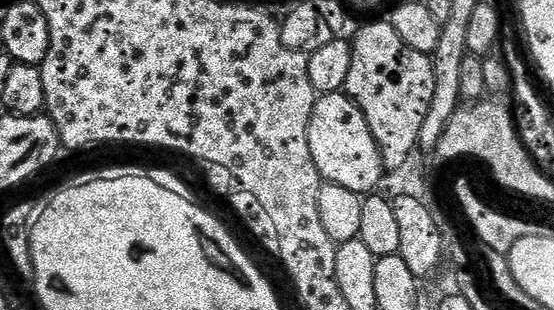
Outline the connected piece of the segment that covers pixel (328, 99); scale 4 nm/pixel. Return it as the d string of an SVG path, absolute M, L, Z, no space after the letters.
M343 91L331 92L320 96L314 106L314 114L310 114L310 154L314 158L314 166L318 166L321 181L334 186L346 186L346 190L354 190L361 194L372 194L377 191L380 179L386 175L382 162L382 154L378 150L378 142L374 142L374 134L370 134L370 126L366 126L366 118L362 110Z

